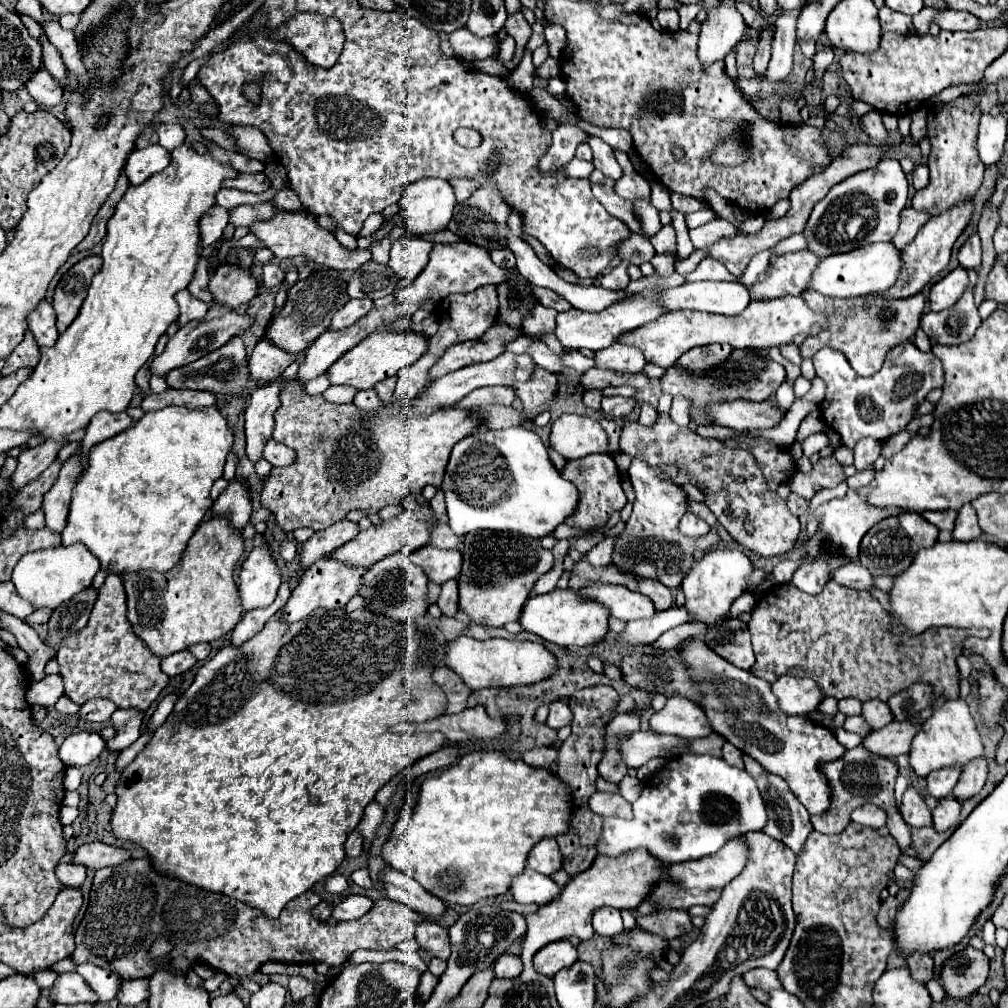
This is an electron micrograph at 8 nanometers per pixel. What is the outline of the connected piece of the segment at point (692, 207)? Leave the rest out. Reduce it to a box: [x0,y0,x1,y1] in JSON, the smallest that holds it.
[670,192,710,214]

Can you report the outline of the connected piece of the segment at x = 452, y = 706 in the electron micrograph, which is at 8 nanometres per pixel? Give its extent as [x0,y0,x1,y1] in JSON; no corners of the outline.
[432,668,470,714]

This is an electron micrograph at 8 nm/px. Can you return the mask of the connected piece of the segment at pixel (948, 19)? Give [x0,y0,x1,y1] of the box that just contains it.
[934,10,982,30]

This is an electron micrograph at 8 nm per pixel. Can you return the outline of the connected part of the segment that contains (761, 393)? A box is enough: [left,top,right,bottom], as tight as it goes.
[662,348,786,424]

